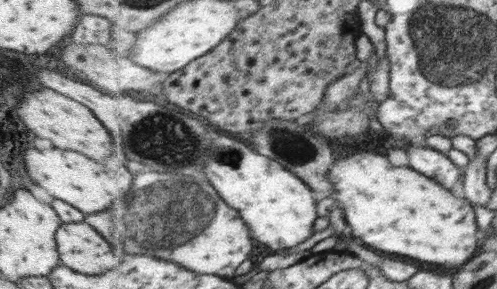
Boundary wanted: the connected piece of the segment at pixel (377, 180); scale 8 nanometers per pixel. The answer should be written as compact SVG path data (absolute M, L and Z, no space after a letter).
M361 151L337 159L329 171L329 180L335 188L332 197L342 209L345 222L352 228L351 237L361 239L363 246L377 253L397 253L409 259L445 265L449 269L462 267L476 256L479 249L476 208L467 198L455 197L449 189L412 169L410 165L393 166L386 155L375 154L375 151Z

